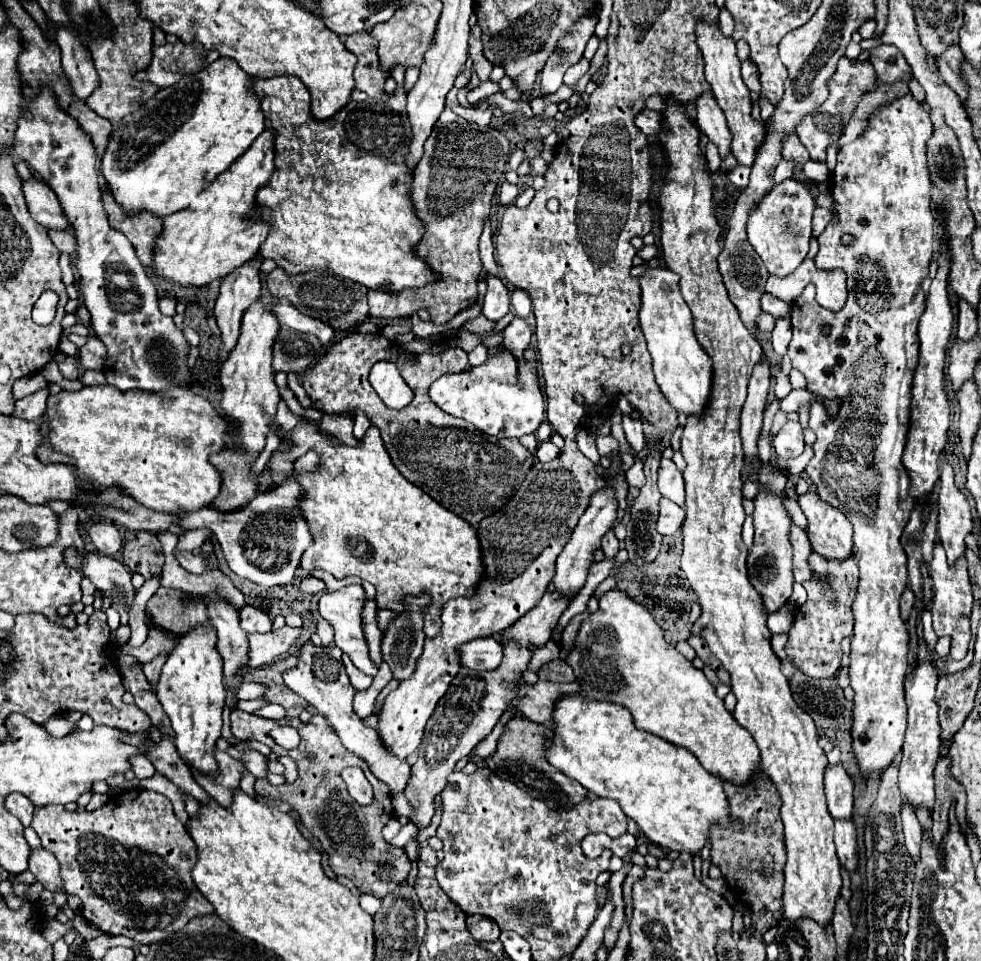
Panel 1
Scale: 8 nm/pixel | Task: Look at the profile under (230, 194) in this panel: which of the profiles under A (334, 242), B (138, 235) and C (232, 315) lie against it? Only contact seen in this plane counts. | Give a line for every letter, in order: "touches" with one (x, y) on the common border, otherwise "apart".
A: touches (261, 186)
B: touches (154, 242)
C: touches (239, 266)

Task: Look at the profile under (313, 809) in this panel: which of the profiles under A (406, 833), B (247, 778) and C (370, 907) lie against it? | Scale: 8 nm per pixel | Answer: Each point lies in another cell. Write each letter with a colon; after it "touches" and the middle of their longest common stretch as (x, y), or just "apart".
A: touches (395, 847)
B: touches (254, 786)
C: touches (373, 895)

